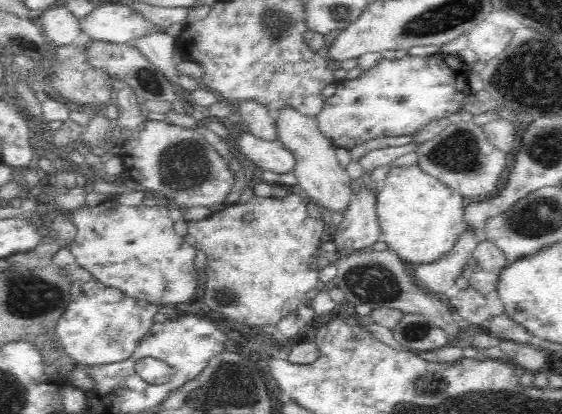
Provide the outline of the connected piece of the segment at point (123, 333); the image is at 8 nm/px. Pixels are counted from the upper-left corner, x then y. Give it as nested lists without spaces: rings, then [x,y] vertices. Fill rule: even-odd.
[[[60,248],[51,262],[68,276],[69,298],[54,332],[60,351],[76,365],[99,366],[132,357],[139,339],[153,324],[160,304],[129,298],[120,290],[106,287],[92,272],[80,267],[69,248]]]

